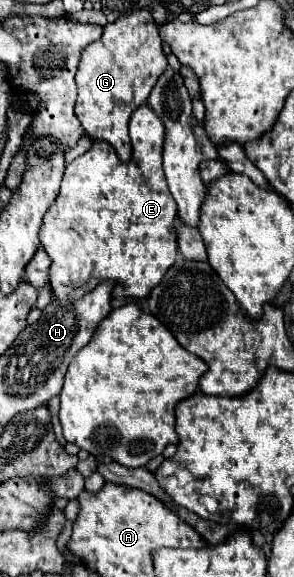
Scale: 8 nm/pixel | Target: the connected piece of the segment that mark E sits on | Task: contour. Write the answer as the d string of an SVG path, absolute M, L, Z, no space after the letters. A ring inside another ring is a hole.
M141 105L133 111L129 123L129 137L133 155L129 163L121 163L115 149L105 141L95 141L91 149L73 159L63 175L61 189L43 217L39 239L47 255L51 257L49 287L55 301L79 301L85 293L91 293L99 283L113 281L113 299L145 299L153 287L161 281L165 271L175 263L177 241L173 233L173 219L177 205L167 189L167 181L161 167L163 151L163 121L147 107Z

